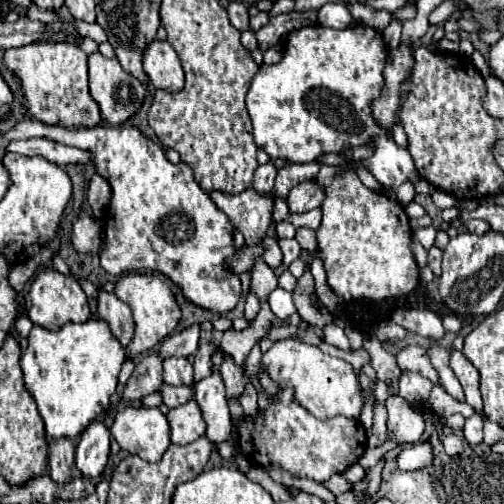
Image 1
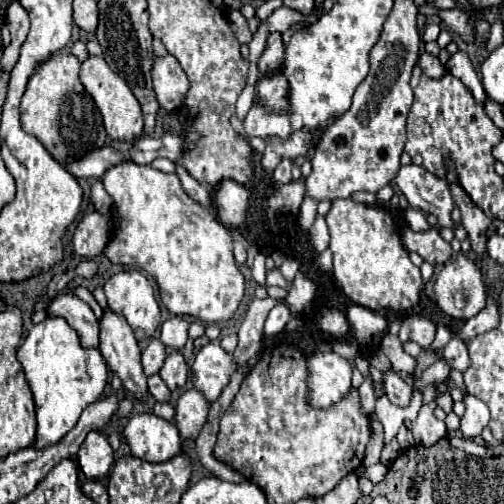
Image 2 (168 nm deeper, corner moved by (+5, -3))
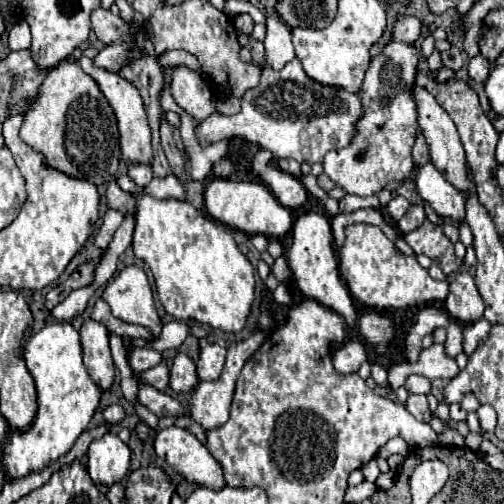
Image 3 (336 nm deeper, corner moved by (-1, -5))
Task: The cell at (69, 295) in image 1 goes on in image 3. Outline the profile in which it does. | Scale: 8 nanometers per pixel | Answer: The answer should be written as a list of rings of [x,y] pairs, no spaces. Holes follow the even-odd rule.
[[[85,320],[79,332],[83,346],[83,362],[89,376],[101,390],[109,390],[115,378],[115,364],[111,358],[109,334],[105,326],[93,320]]]

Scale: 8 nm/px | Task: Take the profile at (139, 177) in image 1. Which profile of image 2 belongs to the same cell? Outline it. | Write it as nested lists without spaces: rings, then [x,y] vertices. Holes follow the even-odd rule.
[[[125,160],[105,172],[103,184],[115,202],[113,236],[103,254],[113,264],[131,264],[133,268],[143,268],[149,272],[157,280],[161,300],[171,314],[189,314],[205,320],[207,324],[229,320],[239,308],[245,290],[245,280],[233,258],[233,240],[229,228],[225,228],[225,224],[219,222],[211,210],[203,208],[185,194],[177,174],[165,174],[151,166]]]

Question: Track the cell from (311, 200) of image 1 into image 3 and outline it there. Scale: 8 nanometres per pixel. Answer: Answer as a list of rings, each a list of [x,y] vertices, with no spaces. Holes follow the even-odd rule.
[[[401,42],[385,44],[371,60],[359,92],[363,100],[363,116],[357,122],[357,136],[347,148],[329,152],[323,160],[325,174],[347,194],[371,196],[381,192],[387,182],[399,182],[411,176],[411,148],[417,136],[417,112],[411,90],[415,84],[417,60],[417,50],[411,44]]]

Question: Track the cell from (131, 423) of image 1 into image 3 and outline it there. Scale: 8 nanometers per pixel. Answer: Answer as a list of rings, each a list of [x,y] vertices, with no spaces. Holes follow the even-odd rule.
[[[171,426],[159,430],[155,436],[155,452],[187,482],[213,490],[221,490],[225,486],[221,464],[211,456],[203,442],[183,428]]]

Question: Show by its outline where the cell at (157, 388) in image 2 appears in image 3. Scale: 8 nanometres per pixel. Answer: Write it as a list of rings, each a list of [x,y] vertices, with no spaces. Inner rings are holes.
[[[163,358],[157,366],[141,372],[139,378],[141,378],[143,384],[149,384],[149,386],[153,386],[157,390],[165,390],[167,384],[169,384],[169,366],[167,366],[167,360]]]

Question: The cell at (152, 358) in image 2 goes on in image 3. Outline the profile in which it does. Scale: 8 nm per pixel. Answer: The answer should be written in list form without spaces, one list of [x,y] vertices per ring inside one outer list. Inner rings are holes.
[[[133,348],[129,354],[129,366],[133,368],[133,372],[143,372],[147,368],[153,368],[155,364],[159,364],[159,360],[161,352],[149,348]]]

